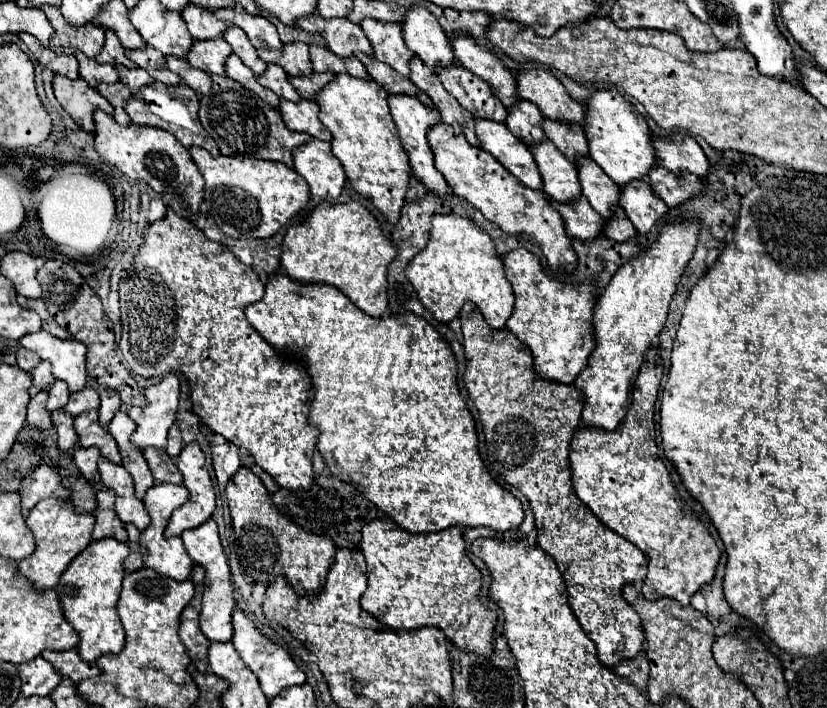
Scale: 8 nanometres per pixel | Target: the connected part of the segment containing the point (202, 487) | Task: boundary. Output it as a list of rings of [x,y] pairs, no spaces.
[[[197,443],[185,445],[175,463],[183,473],[183,481],[191,497],[183,507],[173,511],[171,521],[165,529],[167,537],[181,535],[185,529],[199,527],[211,517],[215,509],[215,489],[207,473],[205,453],[201,451],[201,447]]]

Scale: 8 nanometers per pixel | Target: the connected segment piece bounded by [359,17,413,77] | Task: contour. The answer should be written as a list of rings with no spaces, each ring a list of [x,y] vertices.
[[[363,19],[359,23],[363,27],[363,33],[367,35],[371,47],[373,47],[373,55],[391,65],[395,71],[399,71],[401,75],[409,77],[409,61],[413,57],[413,53],[407,49],[403,37],[401,37],[401,25],[397,23],[383,23],[377,19]]]

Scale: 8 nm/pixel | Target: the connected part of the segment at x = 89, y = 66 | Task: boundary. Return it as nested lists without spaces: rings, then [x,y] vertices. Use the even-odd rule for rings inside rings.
[[[81,51],[75,53],[77,61],[79,61],[79,75],[93,87],[97,87],[97,83],[115,83],[119,81],[119,75],[115,73],[113,65],[107,63],[97,63],[95,59],[87,59]]]

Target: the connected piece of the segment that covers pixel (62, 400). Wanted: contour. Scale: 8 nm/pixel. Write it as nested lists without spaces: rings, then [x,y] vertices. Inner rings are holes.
[[[55,381],[53,387],[49,389],[49,401],[47,401],[47,409],[55,411],[65,407],[69,401],[69,387],[65,381]]]

